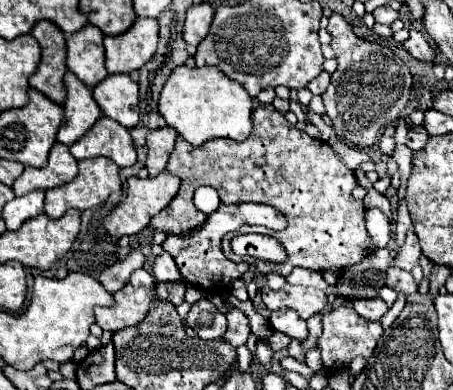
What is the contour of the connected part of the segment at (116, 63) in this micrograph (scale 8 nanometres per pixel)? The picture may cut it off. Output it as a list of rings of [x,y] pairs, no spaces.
[[[136,18],[132,28],[120,36],[106,36],[106,68],[110,74],[128,74],[142,68],[156,52],[158,20]]]

